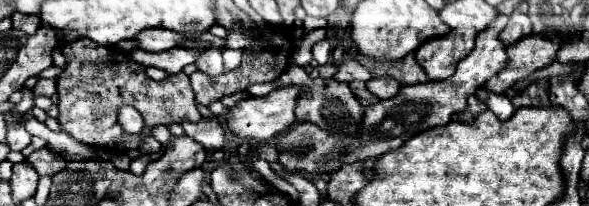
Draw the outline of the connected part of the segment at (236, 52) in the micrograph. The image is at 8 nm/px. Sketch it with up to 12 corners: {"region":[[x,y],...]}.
{"region":[[223,50],[224,72],[236,69],[243,50]]}

